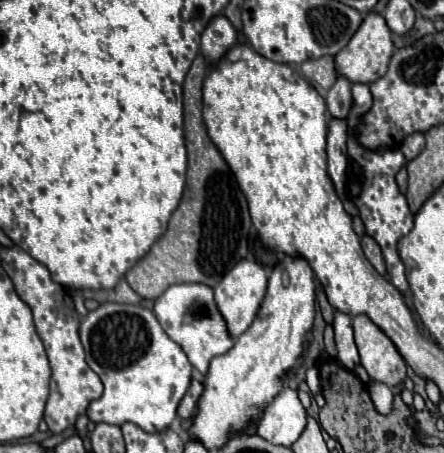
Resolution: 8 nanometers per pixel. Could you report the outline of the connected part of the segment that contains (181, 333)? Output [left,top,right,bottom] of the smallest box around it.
[153,284,233,374]

